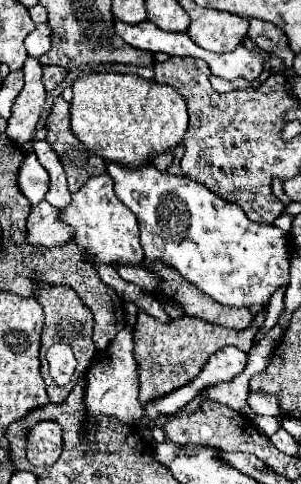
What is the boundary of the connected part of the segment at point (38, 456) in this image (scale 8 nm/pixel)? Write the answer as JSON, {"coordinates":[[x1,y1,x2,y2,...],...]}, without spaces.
{"coordinates":[[39,421,27,437,27,461,35,467,53,465,63,449,61,427,55,421]]}

